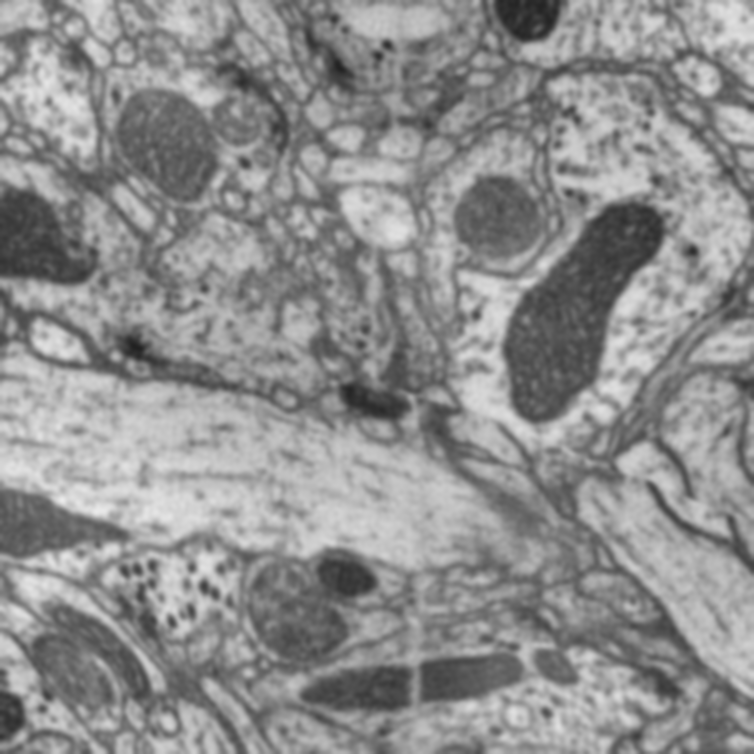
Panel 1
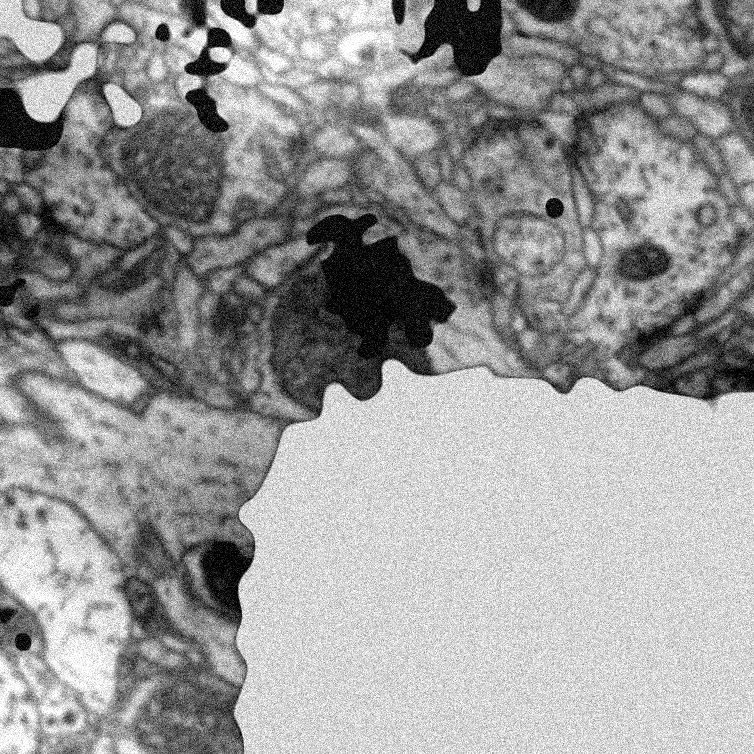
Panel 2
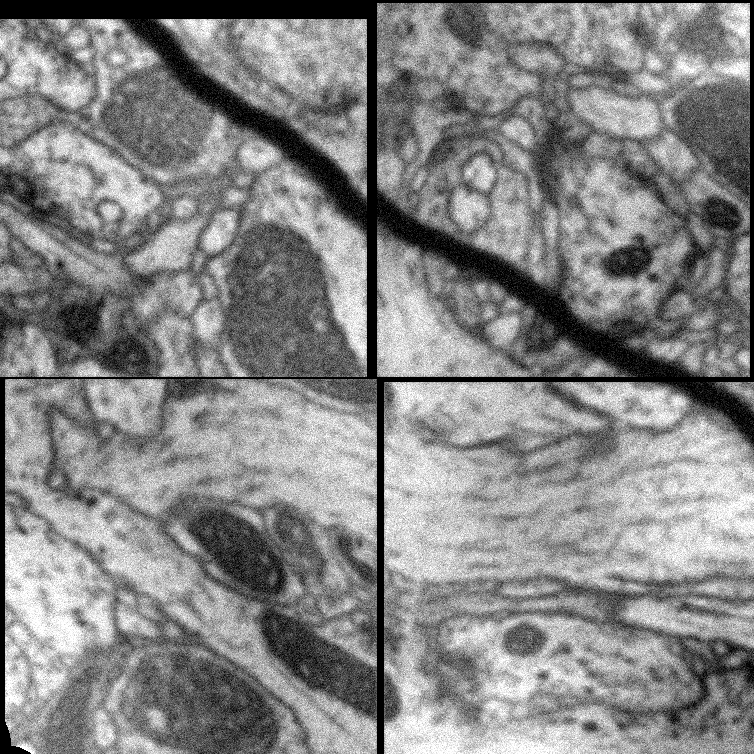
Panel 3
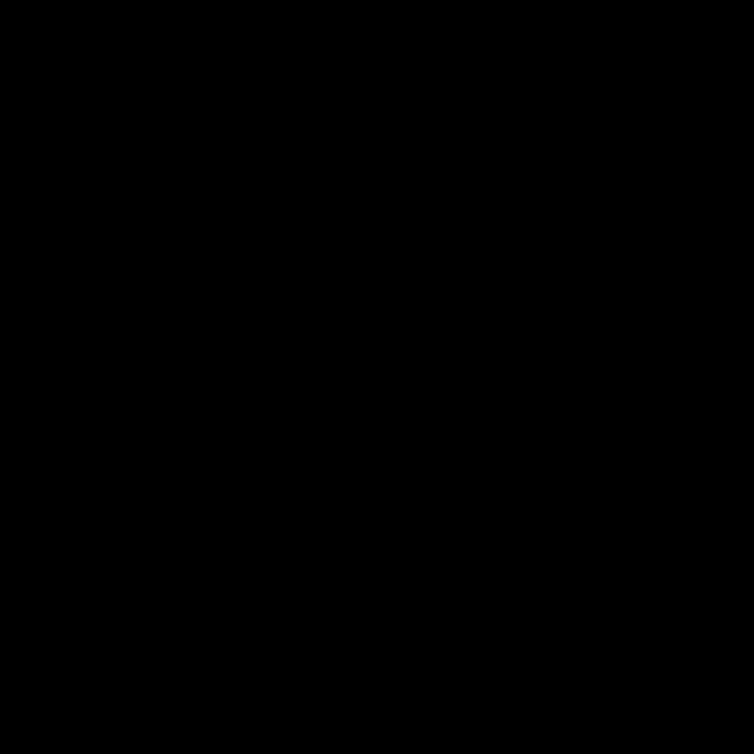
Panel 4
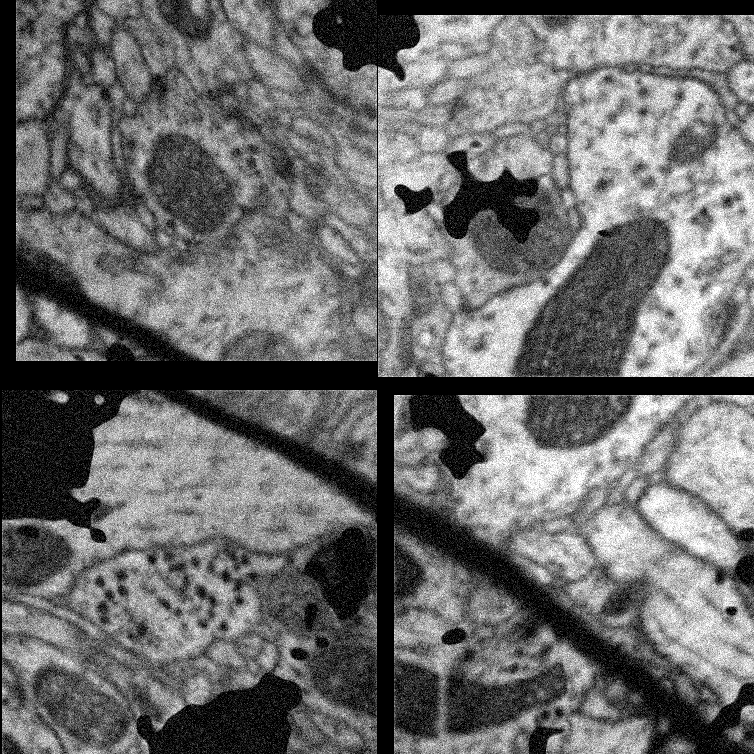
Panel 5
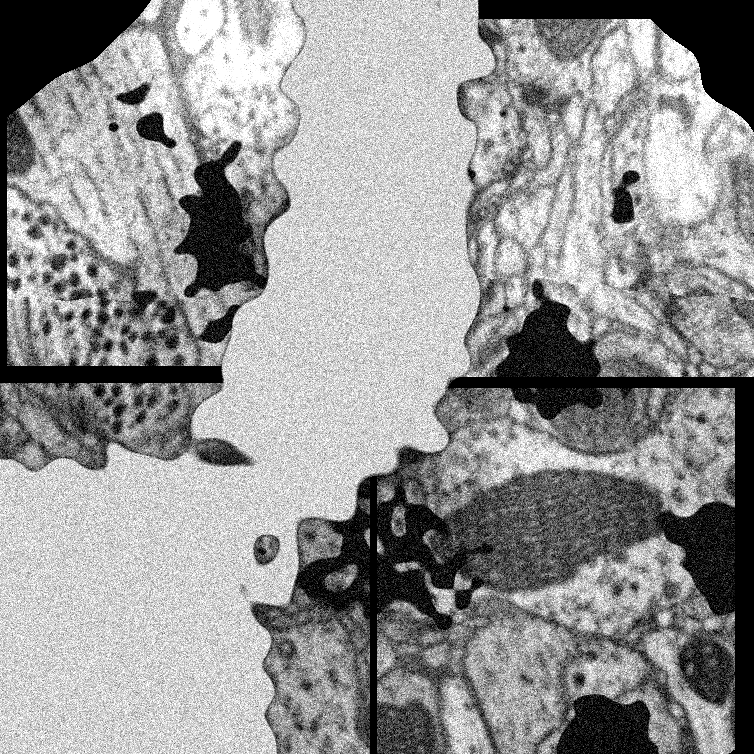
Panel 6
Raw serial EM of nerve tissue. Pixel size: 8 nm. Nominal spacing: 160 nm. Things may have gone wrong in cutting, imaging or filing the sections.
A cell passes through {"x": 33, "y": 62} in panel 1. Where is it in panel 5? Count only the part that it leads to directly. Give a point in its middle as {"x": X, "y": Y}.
{"x": 88, "y": 116}

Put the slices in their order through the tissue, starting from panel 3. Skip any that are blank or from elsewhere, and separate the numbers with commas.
3, 2, 1, 5, 6

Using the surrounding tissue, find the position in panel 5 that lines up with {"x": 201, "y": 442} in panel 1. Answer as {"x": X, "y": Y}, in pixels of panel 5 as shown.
{"x": 190, "y": 462}

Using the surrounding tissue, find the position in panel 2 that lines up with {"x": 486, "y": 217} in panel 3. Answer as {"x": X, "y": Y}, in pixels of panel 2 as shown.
{"x": 543, "y": 195}

